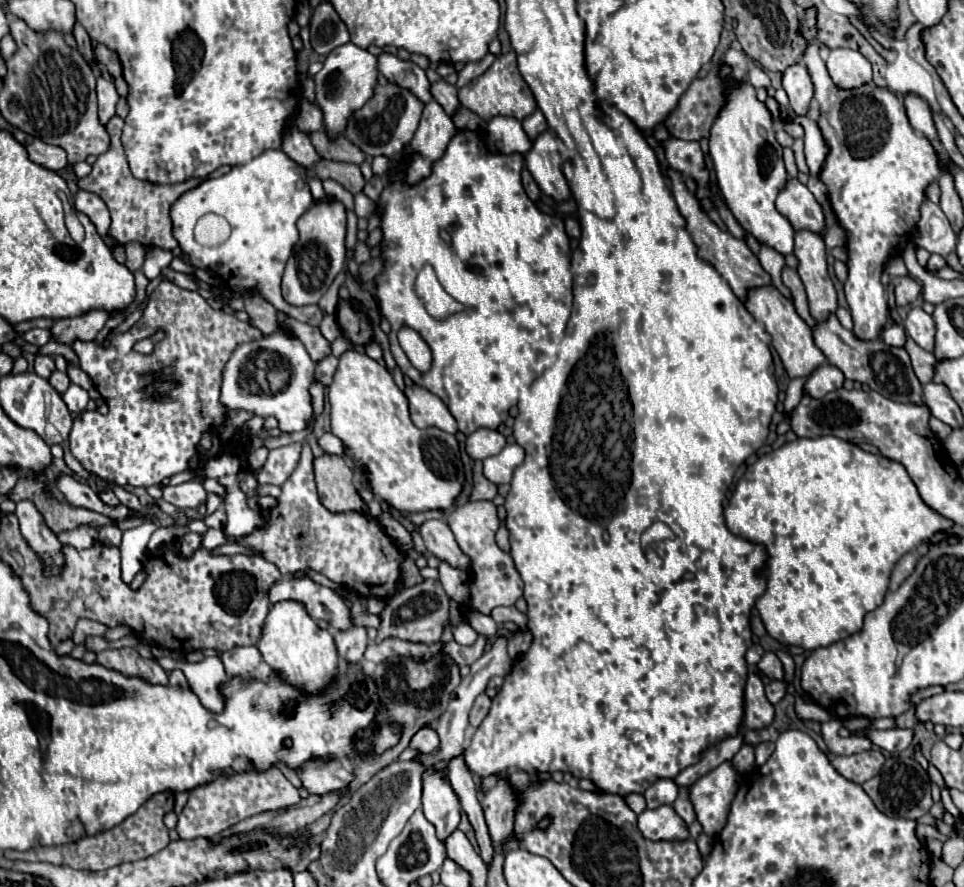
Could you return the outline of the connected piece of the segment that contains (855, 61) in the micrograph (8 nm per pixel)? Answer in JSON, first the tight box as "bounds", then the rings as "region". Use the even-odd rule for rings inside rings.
{"bounds":[827,48,871,88],"region":[[[835,48],[827,58],[827,70],[839,88],[857,88],[871,82],[869,60],[851,48]]]}

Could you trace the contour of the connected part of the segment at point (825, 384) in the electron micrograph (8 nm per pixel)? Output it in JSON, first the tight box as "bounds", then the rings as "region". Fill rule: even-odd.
{"bounds":[805,364,843,398],"region":[[[831,364],[827,366],[819,366],[807,380],[805,390],[813,396],[813,398],[823,398],[827,392],[839,390],[843,386],[843,372]]]}

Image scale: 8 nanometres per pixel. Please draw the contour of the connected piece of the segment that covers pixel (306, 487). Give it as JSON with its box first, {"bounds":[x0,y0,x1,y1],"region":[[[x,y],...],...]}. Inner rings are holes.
{"bounds":[239,444,405,598],"region":[[[305,444],[299,466],[291,478],[281,486],[279,506],[265,512],[265,528],[239,538],[241,544],[263,552],[263,558],[273,562],[281,574],[295,574],[313,568],[337,584],[345,584],[361,598],[391,598],[403,590],[403,562],[405,554],[397,542],[383,532],[373,516],[345,512],[329,512],[317,496],[315,478],[311,472],[313,454]],[[399,580],[399,588],[397,588]]]}

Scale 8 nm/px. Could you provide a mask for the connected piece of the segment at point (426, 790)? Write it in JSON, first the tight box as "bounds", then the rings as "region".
{"bounds":[423,770,459,840],"region":[[[427,770],[423,774],[423,814],[437,828],[437,836],[441,840],[445,840],[459,824],[459,798],[435,770]]]}

